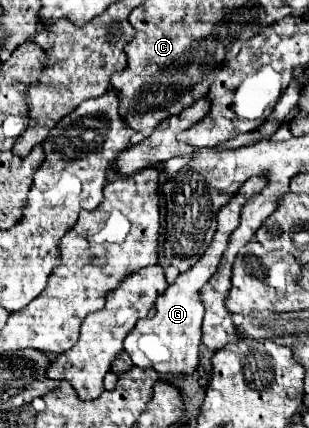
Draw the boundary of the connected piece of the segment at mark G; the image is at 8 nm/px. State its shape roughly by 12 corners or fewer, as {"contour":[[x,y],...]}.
{"contour":[[252,176],[216,216],[198,258],[124,340],[134,366],[192,374],[202,286],[216,272],[242,206],[268,184]]}

